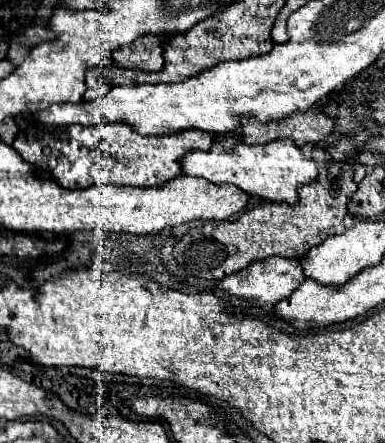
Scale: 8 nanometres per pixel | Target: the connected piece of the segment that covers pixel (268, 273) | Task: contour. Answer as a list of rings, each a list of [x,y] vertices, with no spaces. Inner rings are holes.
[[[270,257],[270,261],[260,261],[260,263],[254,263],[254,265],[248,265],[246,269],[242,269],[242,273],[232,273],[230,277],[218,281],[216,285],[234,295],[234,297],[240,297],[240,299],[248,299],[256,305],[266,305],[266,303],[278,303],[280,299],[288,297],[298,285],[302,285],[304,277],[302,277],[302,265],[300,261],[286,261],[284,257]]]

